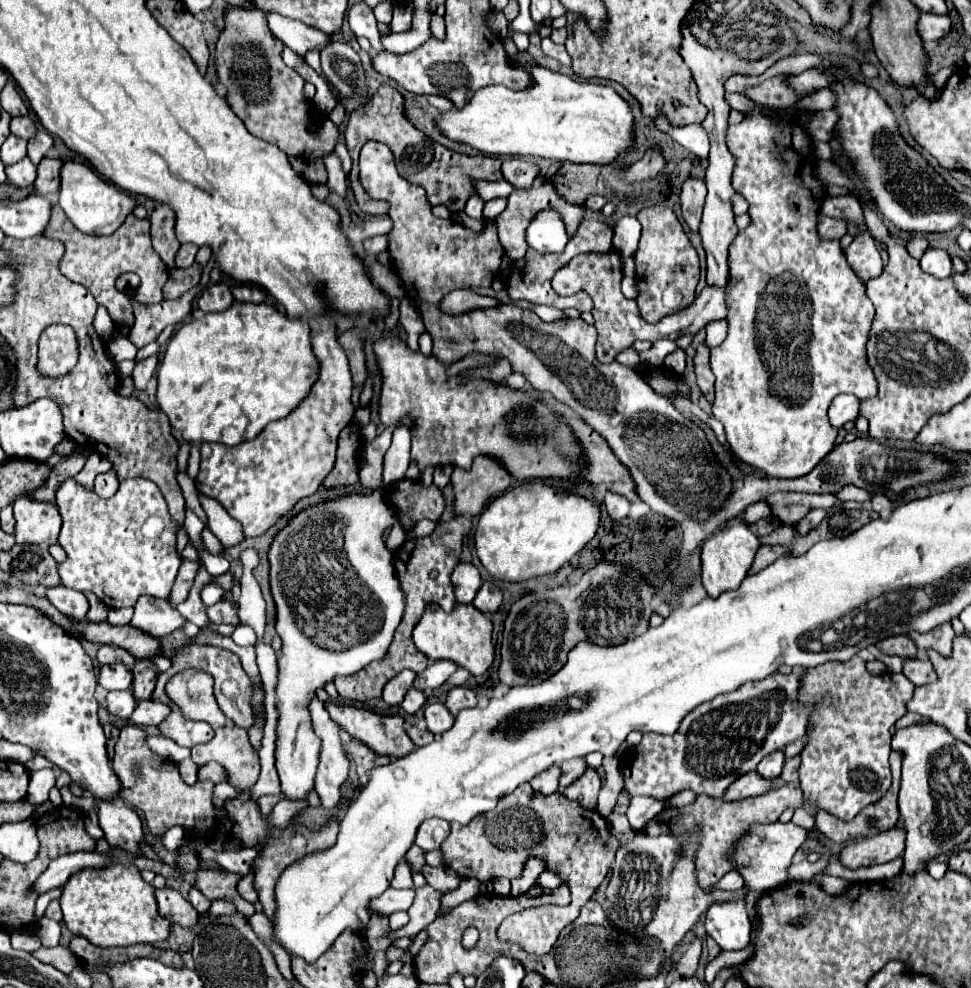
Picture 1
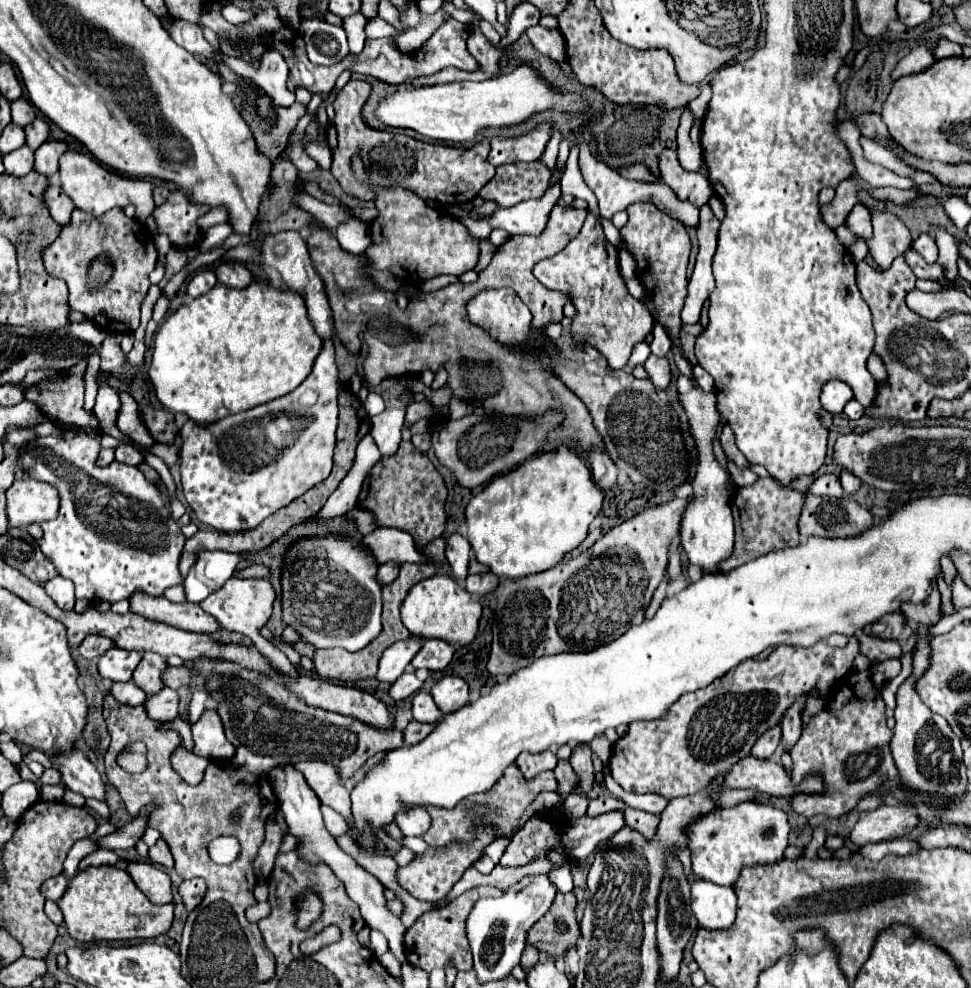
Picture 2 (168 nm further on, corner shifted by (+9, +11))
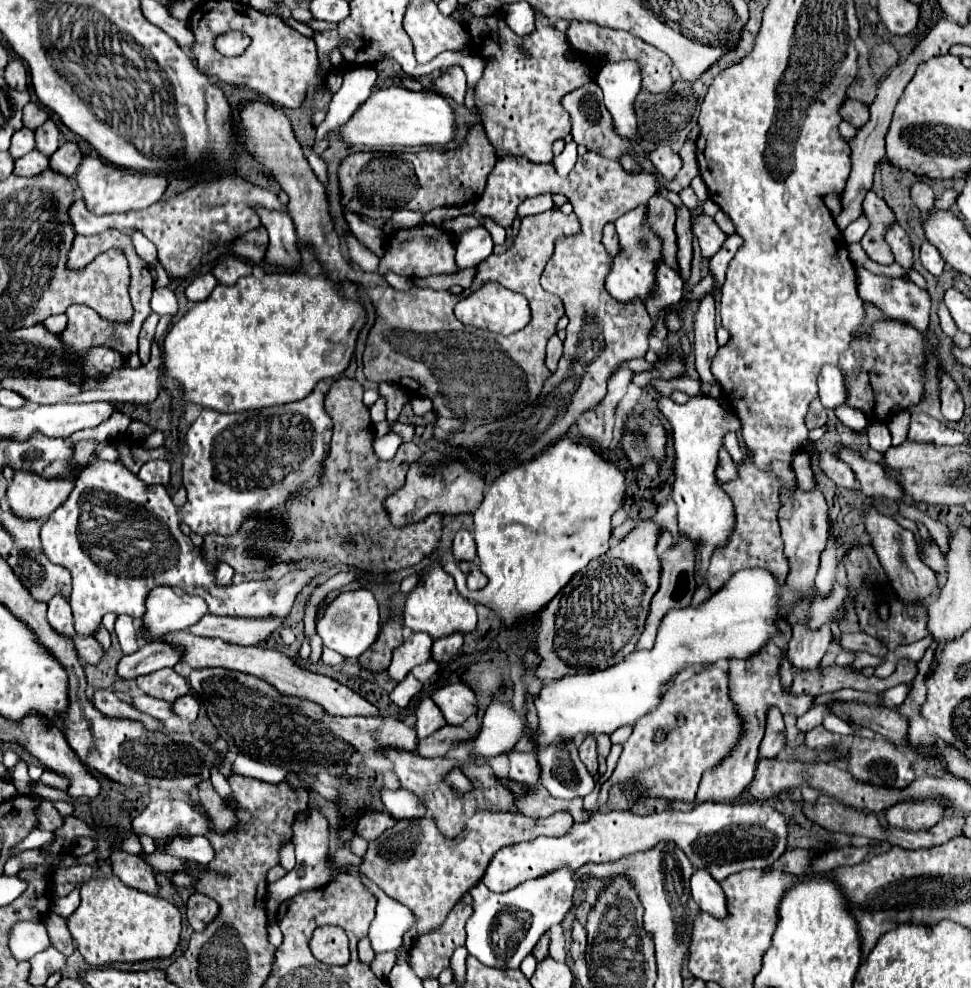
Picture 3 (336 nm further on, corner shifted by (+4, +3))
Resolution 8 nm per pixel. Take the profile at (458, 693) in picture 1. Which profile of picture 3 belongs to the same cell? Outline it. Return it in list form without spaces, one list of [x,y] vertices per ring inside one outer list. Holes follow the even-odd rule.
[[[450,684],[432,694],[432,700],[442,710],[446,722],[464,722],[476,712],[476,696],[466,684]]]

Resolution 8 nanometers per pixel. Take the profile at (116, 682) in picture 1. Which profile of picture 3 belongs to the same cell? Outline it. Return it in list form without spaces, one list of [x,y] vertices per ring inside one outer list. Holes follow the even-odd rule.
[[[154,640],[154,642],[146,642],[138,652],[124,656],[118,662],[116,672],[118,672],[118,678],[122,678],[122,680],[134,680],[142,674],[150,674],[160,668],[174,666],[178,662],[180,662],[178,648],[174,648],[166,642]]]

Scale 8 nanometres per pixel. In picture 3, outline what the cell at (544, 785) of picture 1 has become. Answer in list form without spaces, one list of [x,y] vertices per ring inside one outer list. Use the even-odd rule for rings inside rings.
[[[510,752],[510,778],[520,782],[520,784],[528,784],[534,786],[540,782],[540,764],[534,752]]]

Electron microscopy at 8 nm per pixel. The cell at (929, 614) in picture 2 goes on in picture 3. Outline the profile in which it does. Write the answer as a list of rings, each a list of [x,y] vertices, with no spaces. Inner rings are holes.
[[[870,508],[864,516],[864,522],[866,522],[866,530],[870,532],[872,536],[872,546],[880,558],[880,564],[884,566],[890,582],[892,582],[892,588],[896,592],[896,596],[902,600],[902,602],[914,602],[914,604],[920,604],[924,602],[924,598],[930,598],[934,590],[938,590],[938,584],[936,584],[936,574],[934,570],[930,570],[916,554],[916,540],[914,540],[914,534],[906,528],[902,528],[896,520],[880,514],[876,508]]]

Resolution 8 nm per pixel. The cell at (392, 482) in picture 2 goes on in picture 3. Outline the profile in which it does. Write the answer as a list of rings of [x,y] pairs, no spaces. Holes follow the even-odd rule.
[[[338,378],[326,390],[324,404],[326,404],[326,412],[334,420],[334,436],[330,442],[328,458],[324,460],[326,470],[324,470],[324,484],[320,486],[320,490],[312,492],[312,496],[298,496],[296,500],[290,500],[284,508],[276,508],[276,512],[268,512],[268,516],[256,516],[256,520],[248,520],[248,524],[244,524],[244,528],[240,528],[236,536],[228,536],[228,538],[204,536],[202,548],[207,562],[212,565],[228,562],[234,566],[236,572],[246,574],[252,570],[266,570],[272,564],[292,564],[298,560],[330,558],[378,576],[414,566],[432,554],[432,550],[440,544],[442,538],[442,514],[430,514],[420,522],[404,524],[398,528],[390,522],[390,514],[384,508],[386,498],[404,486],[406,472],[410,464],[422,458],[422,450],[414,442],[410,442],[410,444],[402,444],[392,460],[388,462],[376,460],[376,454],[372,452],[374,432],[372,432],[370,412],[362,404],[362,394],[364,388],[352,378]]]

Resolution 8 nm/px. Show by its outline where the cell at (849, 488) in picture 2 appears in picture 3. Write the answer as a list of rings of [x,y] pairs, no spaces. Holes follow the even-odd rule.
[[[824,450],[818,454],[818,458],[820,458],[820,460],[818,460],[818,466],[820,466],[838,486],[850,488],[850,490],[856,490],[856,488],[858,488],[858,480],[856,480],[856,476],[854,476],[852,468],[850,468],[846,462],[834,458],[830,452],[824,452]]]

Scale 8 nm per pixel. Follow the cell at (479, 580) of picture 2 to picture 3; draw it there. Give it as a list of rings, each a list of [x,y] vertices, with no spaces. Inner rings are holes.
[[[474,568],[474,570],[468,574],[468,588],[470,588],[470,590],[482,590],[486,584],[488,584],[488,578],[486,578],[478,568]]]

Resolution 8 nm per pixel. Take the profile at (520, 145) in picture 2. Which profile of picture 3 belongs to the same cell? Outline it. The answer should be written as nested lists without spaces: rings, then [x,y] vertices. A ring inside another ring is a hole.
[[[458,6],[452,16],[466,24],[474,54],[486,60],[484,76],[476,84],[476,104],[482,108],[484,130],[496,148],[496,156],[524,156],[534,164],[552,162],[552,144],[570,134],[570,116],[560,100],[566,92],[590,82],[588,66],[566,60],[564,54],[570,48],[566,34],[542,24],[540,12],[536,12],[536,30],[524,38],[518,38],[508,28],[502,14],[472,18]],[[520,48],[528,52],[528,58]]]

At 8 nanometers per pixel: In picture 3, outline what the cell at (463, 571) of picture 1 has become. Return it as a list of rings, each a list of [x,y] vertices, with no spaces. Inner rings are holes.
[[[460,530],[454,538],[454,544],[452,544],[452,554],[454,554],[454,560],[456,562],[474,562],[476,558],[476,544],[474,544],[474,538],[468,530]]]

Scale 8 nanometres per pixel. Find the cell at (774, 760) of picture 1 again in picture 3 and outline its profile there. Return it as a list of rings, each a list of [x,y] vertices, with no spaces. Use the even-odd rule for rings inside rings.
[[[770,708],[766,716],[766,734],[760,742],[762,758],[776,758],[786,748],[786,724],[778,708]]]

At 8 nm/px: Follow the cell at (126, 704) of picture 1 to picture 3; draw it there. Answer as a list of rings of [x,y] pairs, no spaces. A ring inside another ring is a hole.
[[[140,694],[132,700],[132,706],[144,714],[150,714],[154,716],[156,720],[166,720],[172,716],[172,710],[170,710],[170,704],[164,702],[164,700],[158,700],[158,698],[152,698],[152,696],[146,696],[146,694]]]

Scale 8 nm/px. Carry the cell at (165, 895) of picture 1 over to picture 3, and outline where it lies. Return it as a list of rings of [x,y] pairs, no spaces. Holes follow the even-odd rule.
[[[112,852],[110,864],[114,874],[130,888],[136,888],[140,892],[148,892],[152,896],[158,894],[160,886],[156,882],[154,870],[150,864],[146,864],[140,856],[136,854],[126,854],[126,852]]]

